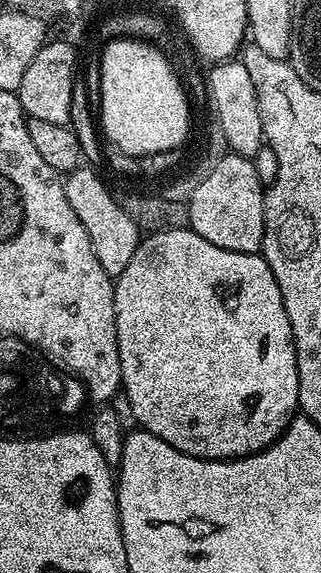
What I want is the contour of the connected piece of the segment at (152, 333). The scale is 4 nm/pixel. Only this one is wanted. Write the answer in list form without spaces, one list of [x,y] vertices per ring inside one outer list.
[[[190,228],[163,231],[162,233],[150,233],[138,245],[135,255],[131,255],[131,263],[127,263],[124,271],[113,281],[113,289],[115,331],[118,332],[119,367],[121,368],[123,396],[131,403],[134,422],[140,428],[145,429],[148,433],[155,435],[159,439],[163,439],[163,443],[175,447],[175,451],[183,451],[187,455],[198,457],[204,461],[227,461],[238,457],[250,457],[253,453],[265,449],[280,439],[281,433],[289,426],[290,421],[293,420],[299,409],[297,403],[299,399],[299,371],[297,370],[297,356],[295,355],[295,347],[293,346],[291,323],[287,319],[287,311],[283,307],[283,295],[279,291],[279,283],[275,283],[275,275],[271,275],[271,267],[265,262],[264,256],[255,253],[236,253],[235,251],[227,251],[223,247],[215,247],[211,243],[207,243],[207,239],[203,239],[203,235],[199,235],[195,230]]]

